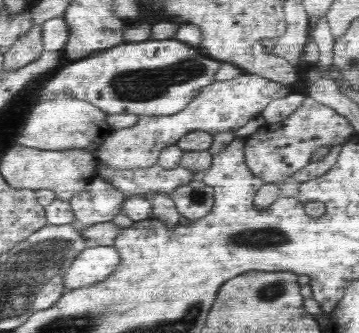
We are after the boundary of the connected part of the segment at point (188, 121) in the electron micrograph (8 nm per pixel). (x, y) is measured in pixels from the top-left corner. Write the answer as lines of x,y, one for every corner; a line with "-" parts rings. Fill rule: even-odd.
244,72
232,80
215,81
186,105
184,110
166,116
142,116
130,128
114,129
112,134
98,147
99,162
112,170
136,170
150,168
157,163
160,151
167,146
176,145
183,134
204,130
211,135
217,132
235,131
242,128
250,118
260,115
262,110
278,98
288,96
290,88
278,82
262,78
257,74

